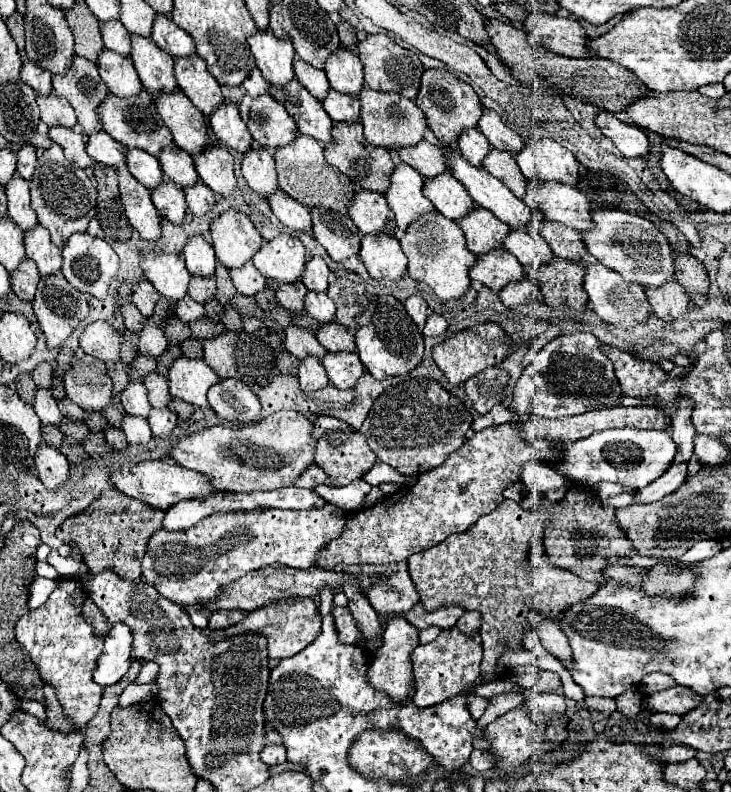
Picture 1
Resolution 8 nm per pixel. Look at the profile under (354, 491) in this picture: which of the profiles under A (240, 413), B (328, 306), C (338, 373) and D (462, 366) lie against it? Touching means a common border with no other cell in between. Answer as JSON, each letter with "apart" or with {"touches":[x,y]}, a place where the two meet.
{"A":"apart","B":"apart","C":"apart","D":"apart"}

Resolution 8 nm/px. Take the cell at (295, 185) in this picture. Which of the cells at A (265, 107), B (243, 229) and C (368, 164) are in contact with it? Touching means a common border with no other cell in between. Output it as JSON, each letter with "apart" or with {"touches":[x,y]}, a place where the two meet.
{"A":{"touches":[286,144]},"B":"apart","C":{"touches":[338,168]}}

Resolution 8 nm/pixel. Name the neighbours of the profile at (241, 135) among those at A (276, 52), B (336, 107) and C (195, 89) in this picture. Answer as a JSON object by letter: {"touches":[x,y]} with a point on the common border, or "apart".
{"A":"apart","B":"apart","C":{"touches":[217,108]}}

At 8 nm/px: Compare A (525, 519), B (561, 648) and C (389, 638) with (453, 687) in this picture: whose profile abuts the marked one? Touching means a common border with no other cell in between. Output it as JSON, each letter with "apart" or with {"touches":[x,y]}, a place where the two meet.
{"A":{"touches":[481,656]},"B":"apart","C":{"touches":[412,665]}}

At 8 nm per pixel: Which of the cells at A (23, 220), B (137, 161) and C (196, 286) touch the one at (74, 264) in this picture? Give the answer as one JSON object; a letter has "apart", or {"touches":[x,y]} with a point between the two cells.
{"A":"apart","B":"apart","C":"apart"}

